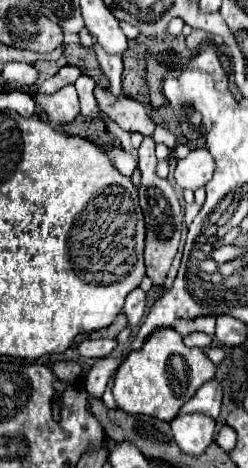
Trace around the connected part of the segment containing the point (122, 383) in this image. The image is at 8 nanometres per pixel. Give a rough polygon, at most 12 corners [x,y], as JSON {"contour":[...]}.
{"contour":[[159,329],[129,353],[113,397],[129,415],[173,421],[217,367]]}

